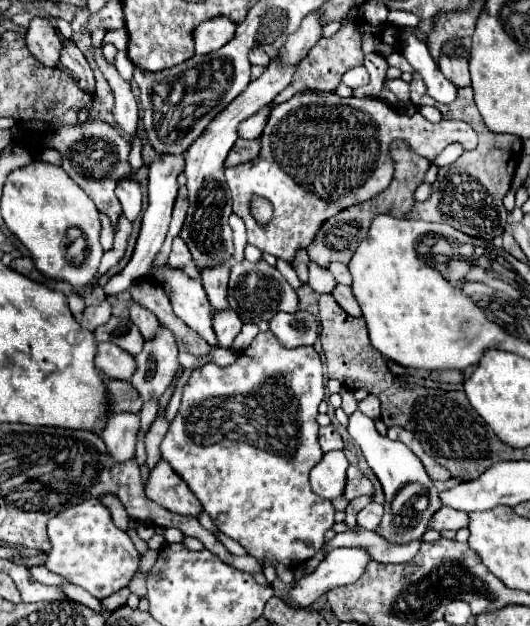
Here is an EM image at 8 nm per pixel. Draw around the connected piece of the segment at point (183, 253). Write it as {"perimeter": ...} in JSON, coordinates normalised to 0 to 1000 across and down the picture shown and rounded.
{"perimeter":[[[332,379],[332,382],[325,385],[325,401],[321,401],[317,423],[332,427],[332,430],[343,430],[343,433],[355,436],[355,442],[362,442],[362,446],[377,446],[377,433],[374,433],[370,420],[366,420],[366,414],[362,414],[362,407],[358,407],[351,388],[347,388],[340,379]]]}

